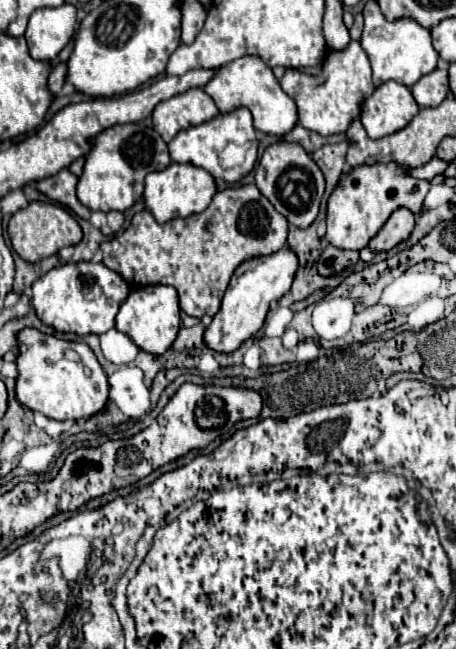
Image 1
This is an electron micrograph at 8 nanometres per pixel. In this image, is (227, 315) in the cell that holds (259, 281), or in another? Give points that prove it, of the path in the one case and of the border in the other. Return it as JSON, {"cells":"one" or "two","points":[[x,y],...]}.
{"cells":"one","points":[[232,316]]}

